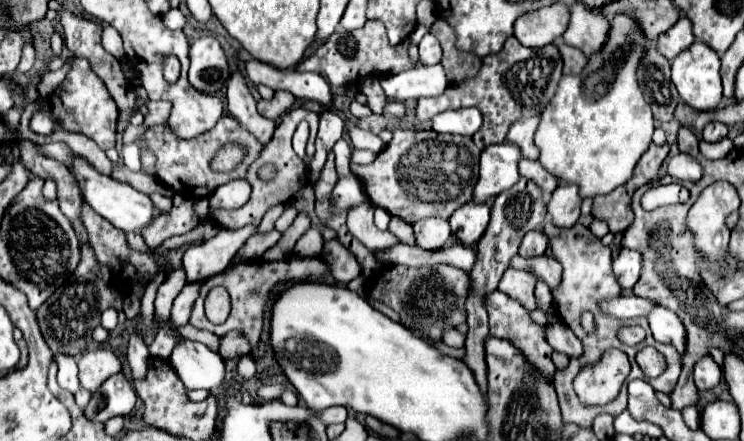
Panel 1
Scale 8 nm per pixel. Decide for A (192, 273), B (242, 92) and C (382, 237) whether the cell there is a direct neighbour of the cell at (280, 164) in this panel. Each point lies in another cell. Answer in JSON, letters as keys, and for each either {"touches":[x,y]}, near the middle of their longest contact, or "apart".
{"A":{"touches":[239,227]},"B":{"touches":[271,137]},"C":"apart"}

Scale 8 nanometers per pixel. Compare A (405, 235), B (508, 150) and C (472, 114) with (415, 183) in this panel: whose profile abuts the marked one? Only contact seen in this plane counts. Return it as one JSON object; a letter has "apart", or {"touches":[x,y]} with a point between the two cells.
{"A":{"touches":[401,219]},"B":{"touches":[478,175]},"C":{"touches":[449,133]}}

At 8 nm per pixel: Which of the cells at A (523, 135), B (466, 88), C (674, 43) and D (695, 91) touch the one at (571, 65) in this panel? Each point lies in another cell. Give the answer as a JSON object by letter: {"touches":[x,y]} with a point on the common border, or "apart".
{"A":"apart","B":{"touches":[561,57]},"C":"apart","D":"apart"}

